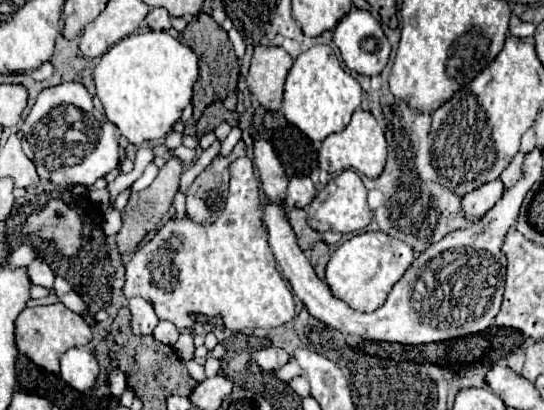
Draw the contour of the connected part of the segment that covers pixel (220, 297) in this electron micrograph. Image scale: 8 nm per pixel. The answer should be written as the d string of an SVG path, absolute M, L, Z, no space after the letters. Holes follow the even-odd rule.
M247 156L233 160L229 174L227 208L217 222L201 226L189 218L173 218L153 240L139 248L127 264L123 292L127 298L132 298L129 310L133 316L133 334L151 334L159 320L169 320L179 330L185 330L195 324L197 314L221 316L225 328L231 332L241 332L247 326L275 328L295 318L297 312L291 288L277 272L277 262L267 242L267 230L263 228L253 162ZM143 298L153 302L155 311Z

